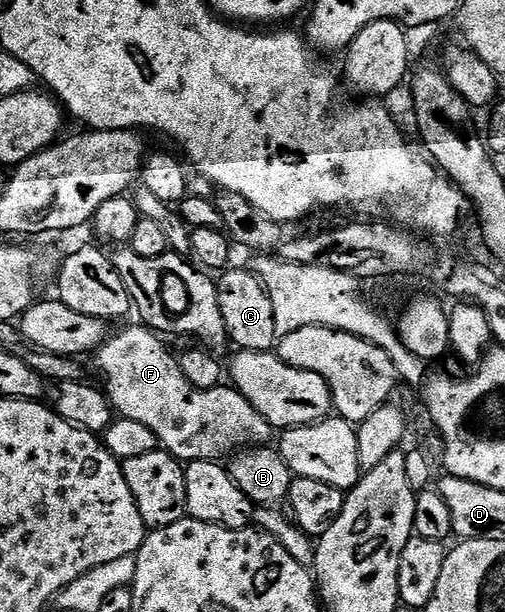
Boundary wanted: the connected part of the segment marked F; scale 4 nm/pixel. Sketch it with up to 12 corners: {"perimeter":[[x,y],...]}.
{"perimeter":[[150,327],[93,355],[122,418],[187,463],[272,442],[230,385],[189,385]]}

